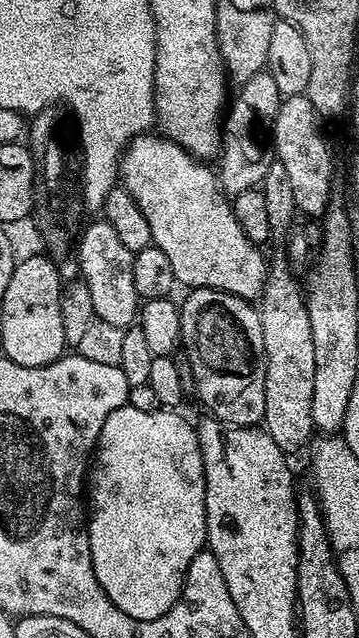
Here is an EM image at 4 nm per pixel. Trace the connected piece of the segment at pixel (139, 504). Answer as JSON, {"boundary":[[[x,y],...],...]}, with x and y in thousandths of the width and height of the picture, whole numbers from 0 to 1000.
{"boundary":[[[365,636],[334,638],[287,660],[287,672],[270,687],[265,712],[253,719],[253,737],[242,745],[242,831],[248,834],[248,859],[253,861],[253,886],[265,892],[265,904],[309,936],[309,942],[354,967],[384,970],[387,973],[432,973],[432,967],[454,967],[504,937],[504,926],[515,920],[515,900],[526,897],[532,879],[574,856],[577,846],[577,804],[571,803],[571,737],[565,735],[565,716],[554,704],[549,690],[549,671],[532,661],[524,663],[510,652],[493,650],[482,641],[440,641],[421,647],[398,647],[390,641]]]}

